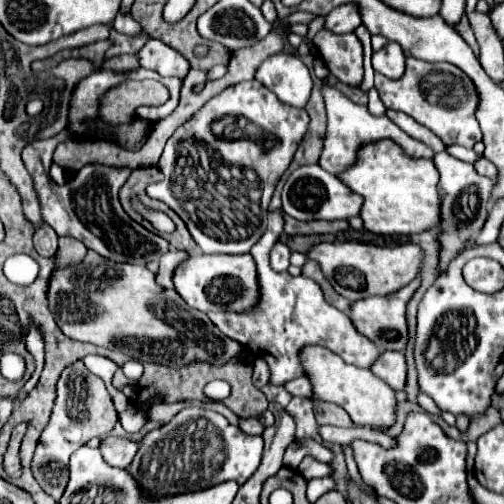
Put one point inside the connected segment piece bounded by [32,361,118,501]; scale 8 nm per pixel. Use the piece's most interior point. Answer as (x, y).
(83, 409)

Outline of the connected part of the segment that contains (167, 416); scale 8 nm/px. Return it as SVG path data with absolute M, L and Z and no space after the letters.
M184 402L160 404L153 406L148 412L148 418L158 421L161 425L168 423L184 407Z

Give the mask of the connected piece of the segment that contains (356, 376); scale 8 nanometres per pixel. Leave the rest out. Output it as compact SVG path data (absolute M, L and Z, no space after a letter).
M308 347L302 353L302 367L314 385L316 397L344 407L354 425L390 429L396 423L396 391L378 379L370 369L346 365L336 353L324 347Z

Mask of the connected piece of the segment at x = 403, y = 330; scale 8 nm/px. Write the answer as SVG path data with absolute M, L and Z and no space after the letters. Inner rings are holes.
M416 277L412 283L408 283L406 287L402 287L400 291L388 295L388 297L368 297L368 299L360 299L356 303L352 303L352 321L354 325L360 329L360 333L364 333L370 341L374 341L376 345L380 345L380 349L384 351L404 351L408 345L408 323L406 323L406 305L412 299L412 295L416 293L416 289L420 287L420 277Z

